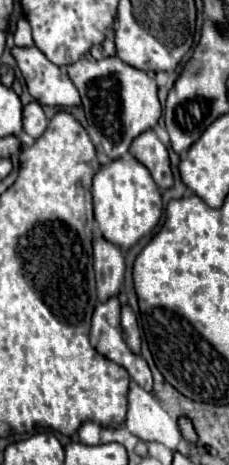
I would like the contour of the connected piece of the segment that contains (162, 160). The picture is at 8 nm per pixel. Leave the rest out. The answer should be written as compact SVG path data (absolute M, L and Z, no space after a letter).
M146 130L142 132L130 146L130 154L148 168L148 172L152 174L154 182L158 184L158 188L166 190L172 188L174 178L172 178L172 170L170 170L170 158L168 158L168 150L166 146L158 140L154 130Z

